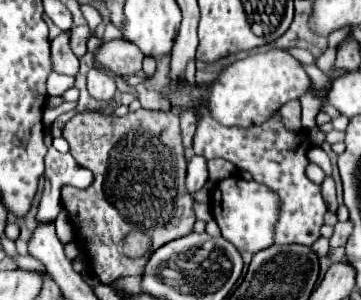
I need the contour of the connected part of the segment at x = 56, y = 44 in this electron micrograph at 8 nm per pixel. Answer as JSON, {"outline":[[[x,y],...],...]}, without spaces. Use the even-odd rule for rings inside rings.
{"outline":[[[62,32],[52,40],[52,64],[58,74],[78,74],[78,58],[70,48],[70,32]]]}

